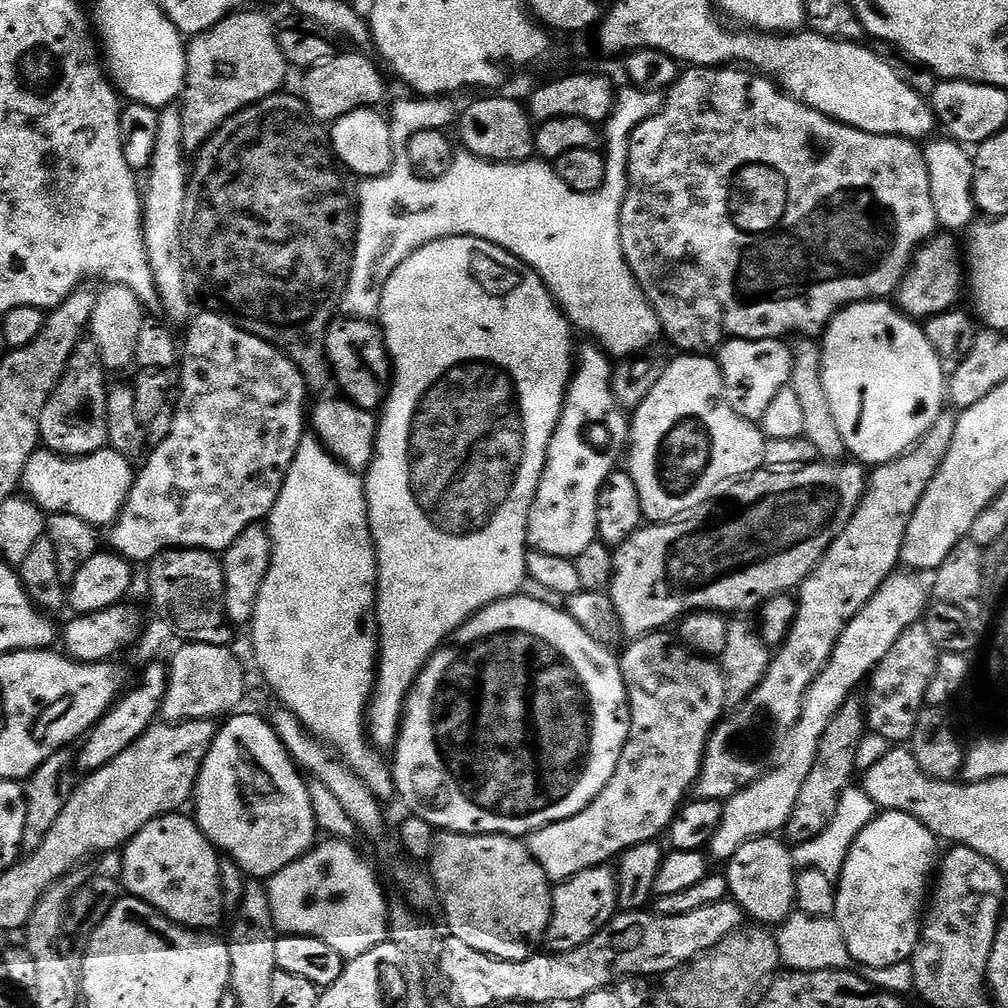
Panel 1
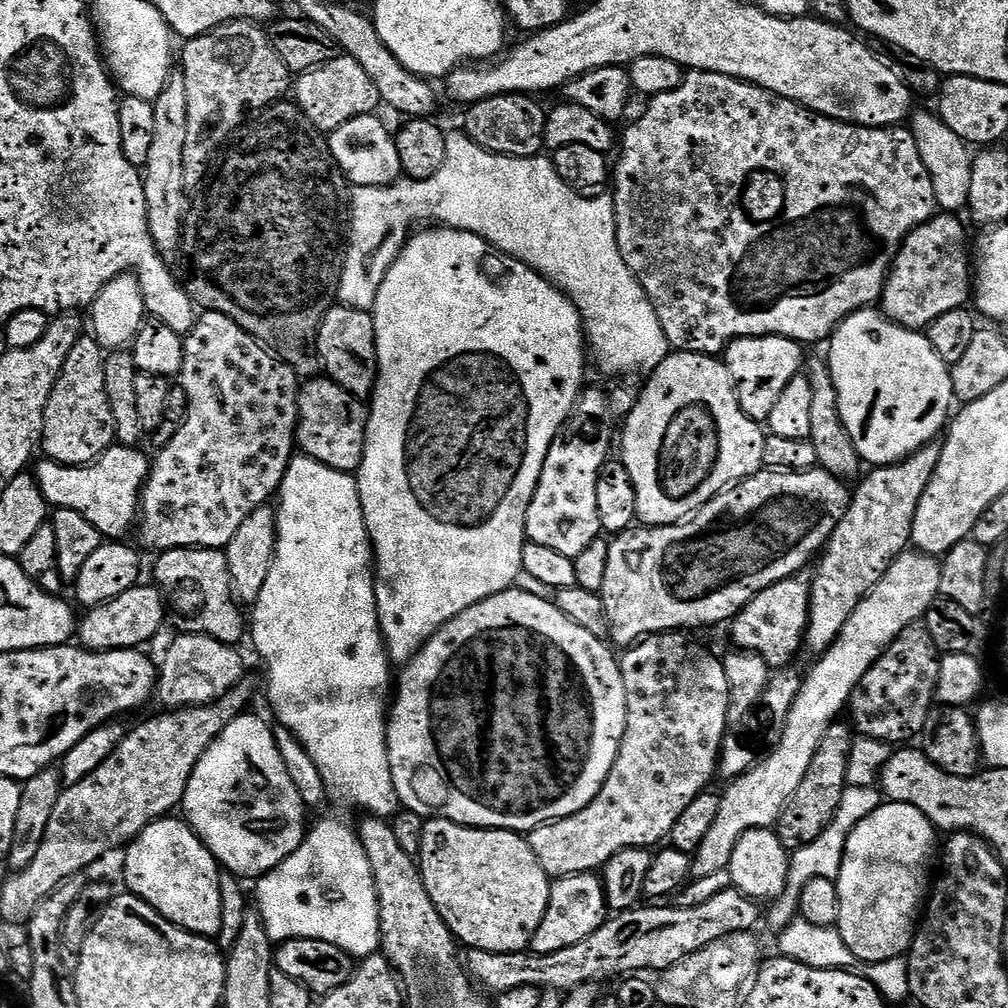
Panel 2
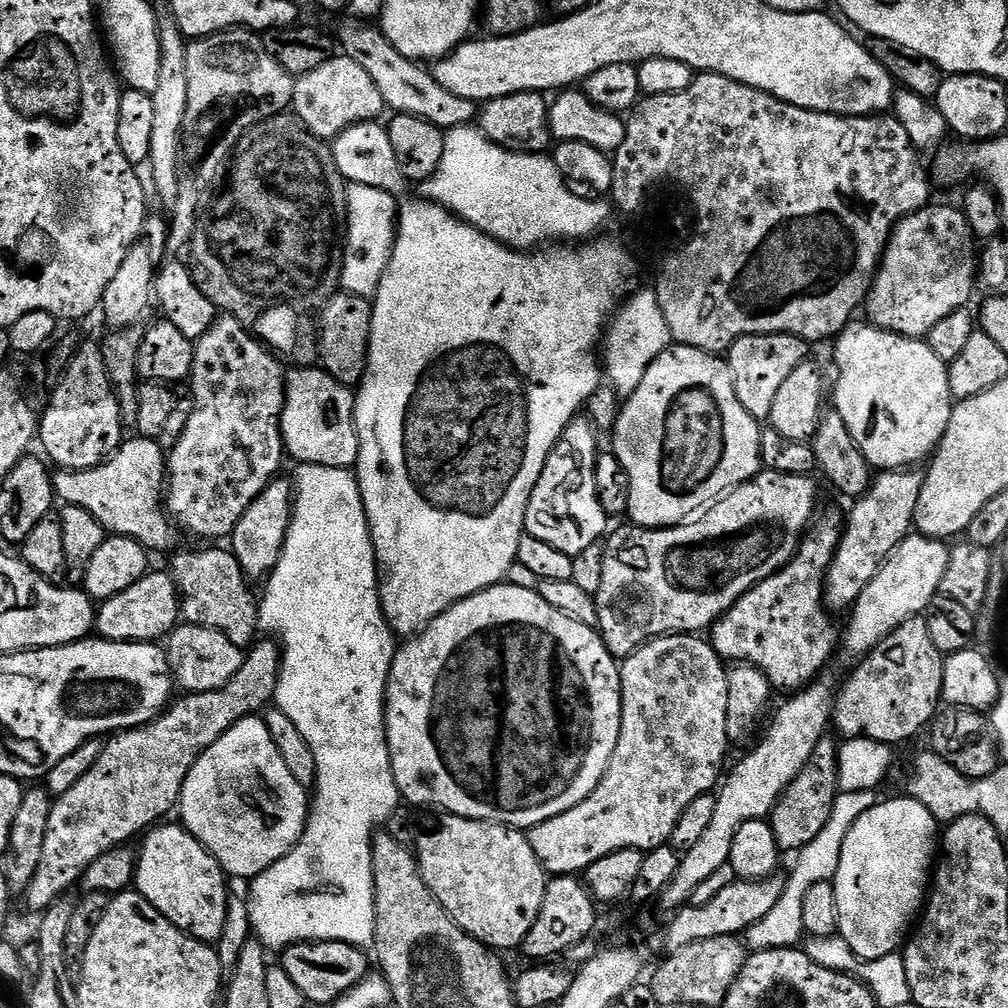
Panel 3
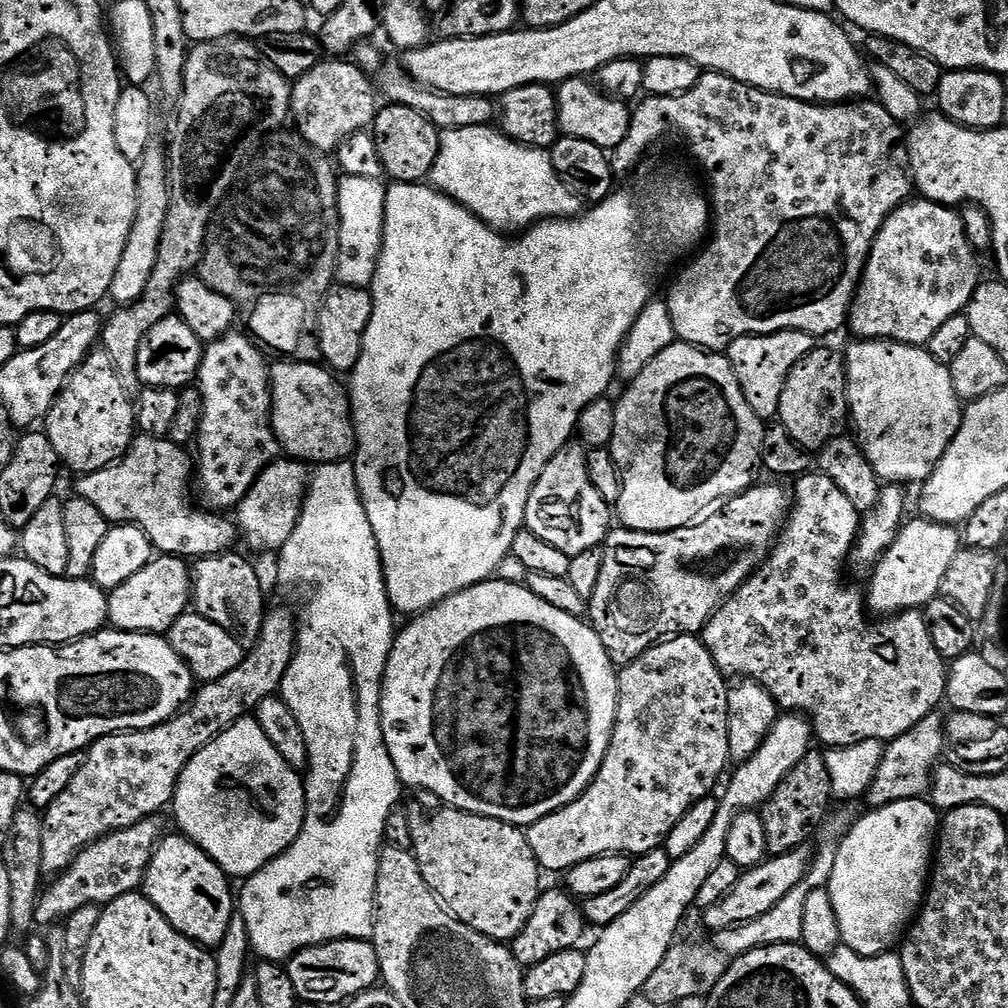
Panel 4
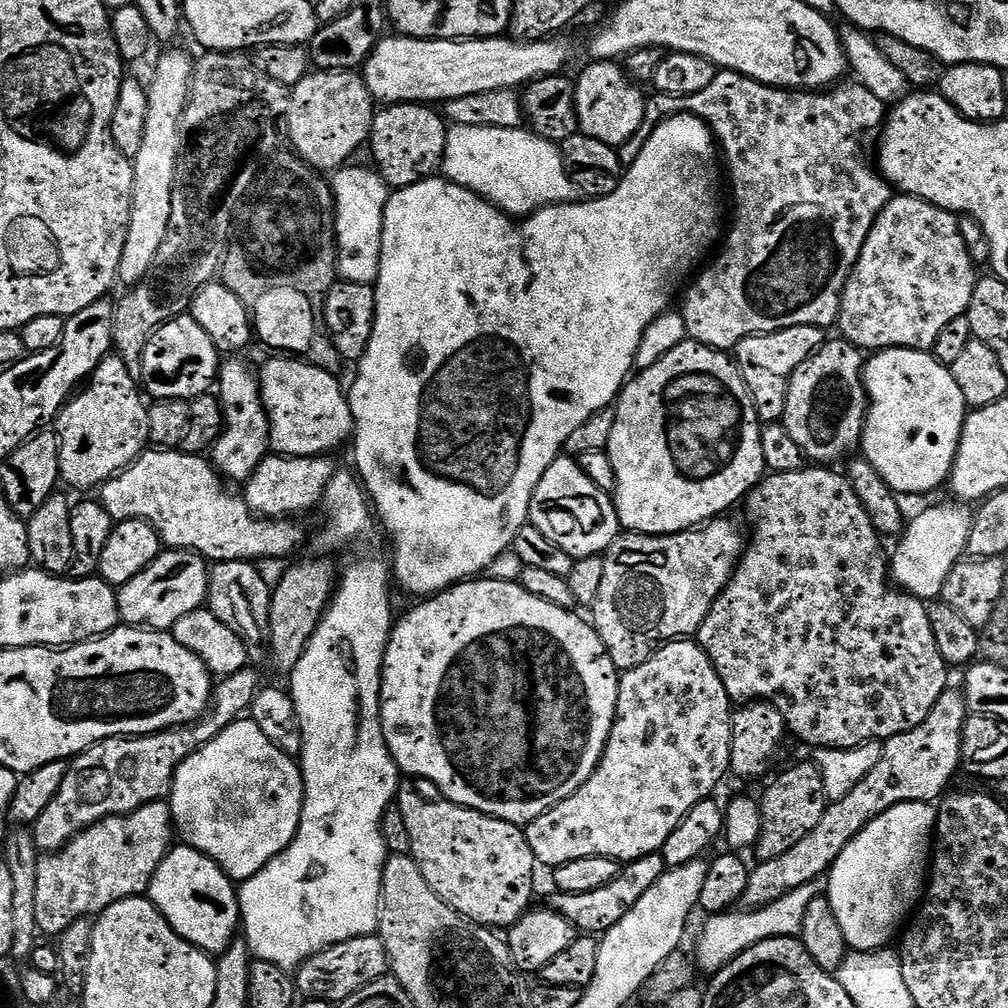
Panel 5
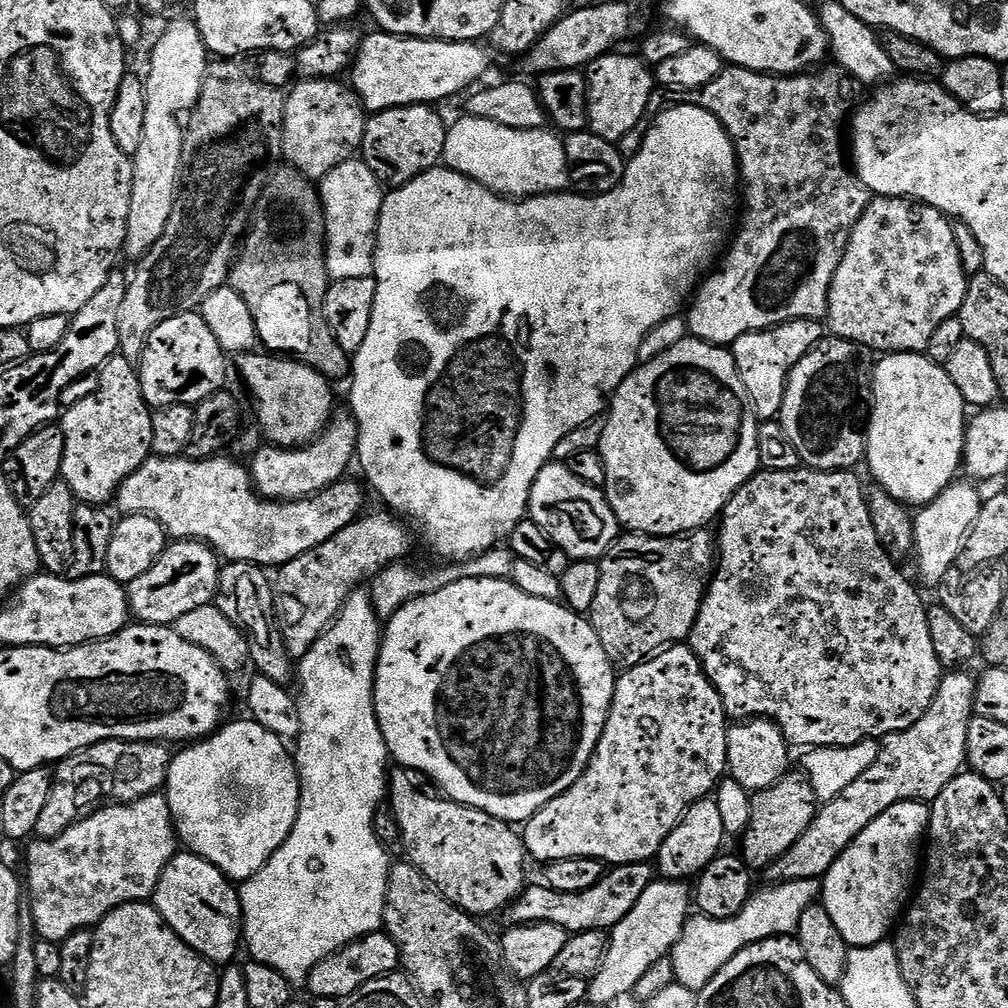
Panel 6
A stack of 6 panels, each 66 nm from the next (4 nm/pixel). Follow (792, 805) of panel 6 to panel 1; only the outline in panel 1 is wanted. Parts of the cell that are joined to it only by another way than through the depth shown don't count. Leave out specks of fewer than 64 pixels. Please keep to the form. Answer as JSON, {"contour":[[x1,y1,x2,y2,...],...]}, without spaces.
{"contour":[[856,694,848,697,842,710,830,718,830,726,826,726,826,734,822,734,822,742,818,742,814,766,810,766,810,774,798,794,798,802,794,802,794,810,790,810,790,818,782,829,789,845,810,842,830,826,842,794,853,783,852,775,857,775,858,746,866,735,866,704,858,697]]}

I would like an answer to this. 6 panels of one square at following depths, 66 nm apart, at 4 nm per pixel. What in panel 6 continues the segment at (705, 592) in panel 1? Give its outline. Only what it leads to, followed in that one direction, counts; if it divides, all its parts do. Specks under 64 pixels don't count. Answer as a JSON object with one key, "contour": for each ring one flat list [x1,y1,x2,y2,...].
{"contour":[[692,530,678,536,624,534,617,539,614,551,599,561,599,566,598,594,590,613,592,629,602,642,602,650,617,665,643,664,657,649,663,650,691,637,714,568,714,536,708,530]]}

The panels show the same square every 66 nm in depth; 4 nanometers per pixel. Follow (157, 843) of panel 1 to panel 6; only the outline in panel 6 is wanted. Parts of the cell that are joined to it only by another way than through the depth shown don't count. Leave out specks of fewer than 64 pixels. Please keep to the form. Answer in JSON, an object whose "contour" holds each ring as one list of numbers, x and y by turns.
{"contour":[[181,851,168,863,162,878,156,887,154,907,162,914,162,918,178,935,191,946,198,955,211,960,213,965,227,966,237,959,236,951,242,948,242,913,240,910,239,891,230,883,227,876,210,862,191,852]]}

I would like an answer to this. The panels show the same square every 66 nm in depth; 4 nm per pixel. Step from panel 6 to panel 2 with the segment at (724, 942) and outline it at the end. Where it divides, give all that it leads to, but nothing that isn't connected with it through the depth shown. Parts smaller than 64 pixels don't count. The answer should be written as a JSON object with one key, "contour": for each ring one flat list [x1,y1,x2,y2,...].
{"contour":[[862,786,845,788,842,802,838,802,838,814,834,814,830,826,826,826,826,830,822,830,822,834,818,834,818,838,814,838,814,842,810,842,810,846,802,846,796,852,791,853,788,862,788,885,775,905,775,908,777,907,777,929,783,930,786,925,797,919,802,890,806,886,806,882,814,882,814,878,834,881,838,879,842,870,842,858,848,836,854,830,854,826,858,826,858,822,862,822,862,818,869,816,878,807,876,796,878,797,876,788,863,788]]}

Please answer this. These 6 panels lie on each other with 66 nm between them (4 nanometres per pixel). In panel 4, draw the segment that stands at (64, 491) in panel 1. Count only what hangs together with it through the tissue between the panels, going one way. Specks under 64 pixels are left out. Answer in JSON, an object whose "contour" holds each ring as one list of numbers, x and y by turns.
{"contour":[[156,438,137,439,124,459,108,468,81,475,77,480,80,481,75,495,79,499,98,506,109,525,127,524,142,529,157,553,181,558,223,556,235,540,237,543,238,529,231,519,192,509,188,483,194,480,193,465,192,468,188,465,182,449,171,448,168,442]]}

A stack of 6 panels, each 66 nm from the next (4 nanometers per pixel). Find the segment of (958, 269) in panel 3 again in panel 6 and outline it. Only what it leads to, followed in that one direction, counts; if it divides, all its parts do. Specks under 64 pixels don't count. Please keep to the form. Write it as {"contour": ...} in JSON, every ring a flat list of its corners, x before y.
{"contour":[[890,196,869,199,862,218,858,218,850,234,850,242,830,286,826,324,832,327,831,335,880,352,876,354,923,353,930,338,934,338,937,326,957,315,966,298,970,277,962,270,952,226,953,221,943,212,919,200]]}

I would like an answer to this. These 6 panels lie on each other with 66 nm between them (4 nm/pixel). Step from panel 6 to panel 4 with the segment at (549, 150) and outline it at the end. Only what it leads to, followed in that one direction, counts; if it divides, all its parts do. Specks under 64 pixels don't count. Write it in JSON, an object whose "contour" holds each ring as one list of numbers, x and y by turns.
{"contour":[[466,126,463,130,444,132,430,180,451,200,457,200,478,219,504,234,527,230,541,220,571,218,582,212,580,197,560,181,545,149,528,148,492,126]]}

